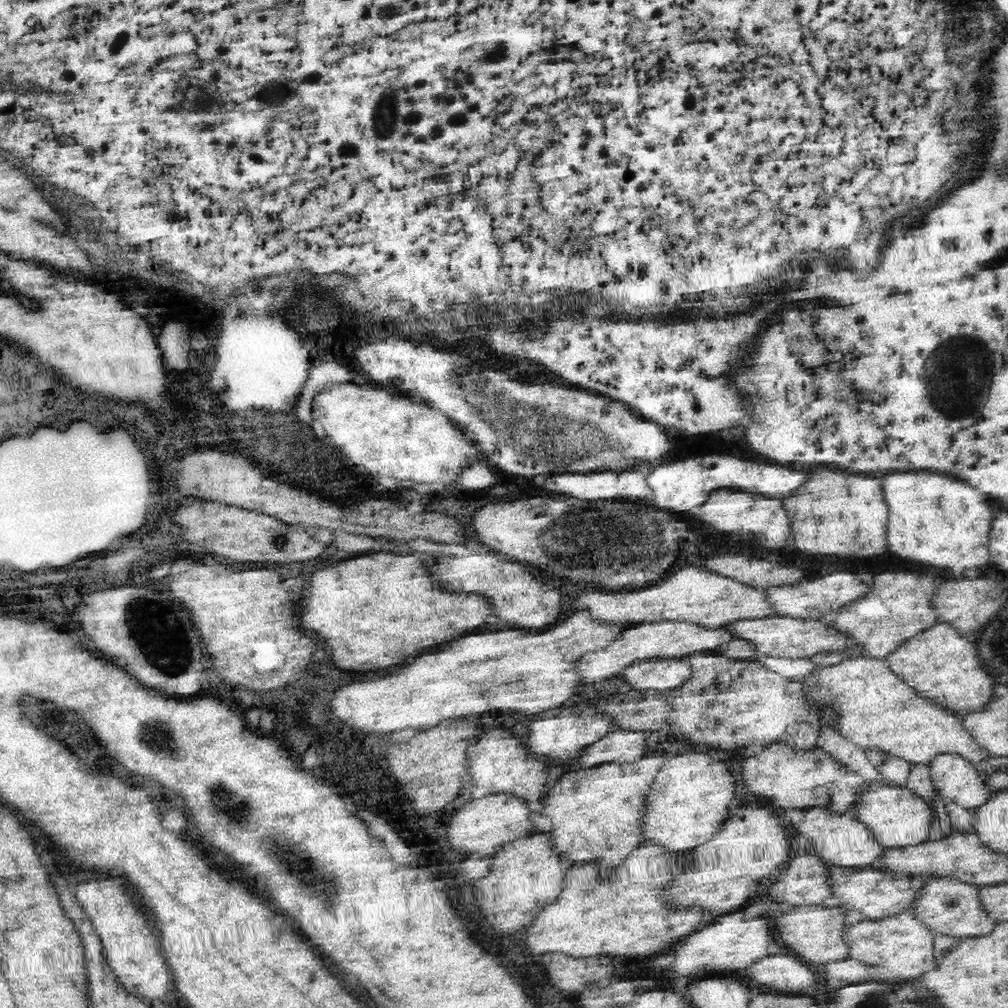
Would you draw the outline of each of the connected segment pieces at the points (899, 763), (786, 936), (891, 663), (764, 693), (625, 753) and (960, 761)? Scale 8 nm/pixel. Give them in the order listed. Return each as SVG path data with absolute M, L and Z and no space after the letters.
M872 750L868 754L868 760L876 768L876 772L880 774L880 782L886 782L888 786L896 786L896 788L906 788L908 786L912 764L908 764L900 758L888 756L884 752L876 752L876 750Z
M800 906L800 908L788 908L780 914L780 918L774 918L774 936L778 932L778 942L786 944L788 952L794 954L796 960L814 966L814 964L834 964L846 960L848 946L844 944L842 932L846 930L846 912L842 912L840 906Z
M934 624L896 648L886 660L890 672L922 700L952 714L980 712L992 698L996 680L986 674L976 654L976 638L960 636L950 624Z
M696 652L688 658L690 678L664 694L670 706L670 718L676 732L690 742L716 750L738 750L750 744L780 744L786 742L792 750L814 750L820 738L818 712L804 702L802 686L772 670L766 670L756 660L732 660Z
M614 728L580 754L580 766L582 770L588 770L604 764L636 764L646 754L644 732L624 732Z
M934 756L926 766L934 792L940 794L946 804L956 802L956 806L964 810L976 810L994 794L974 764L960 756Z

